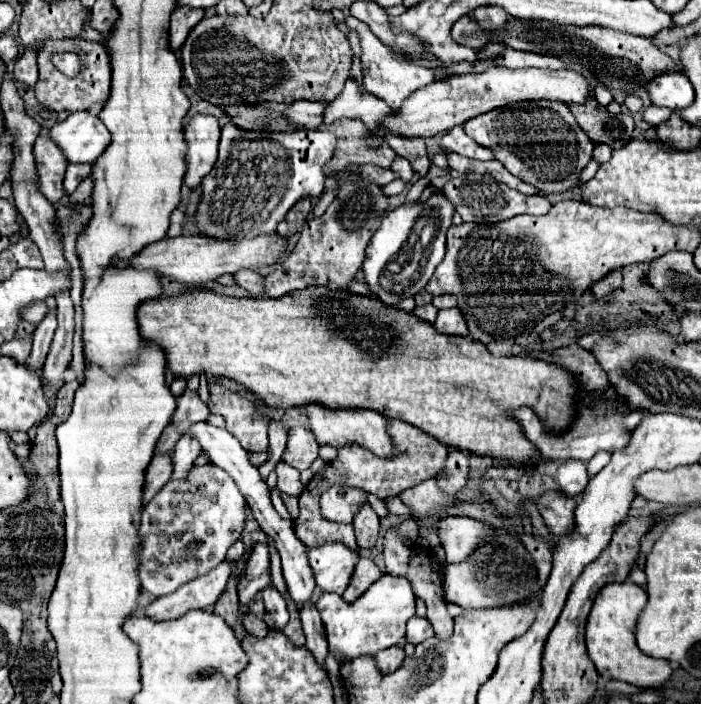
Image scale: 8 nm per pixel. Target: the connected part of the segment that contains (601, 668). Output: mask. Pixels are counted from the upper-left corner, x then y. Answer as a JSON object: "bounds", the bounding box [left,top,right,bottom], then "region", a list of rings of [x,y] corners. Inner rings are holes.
{"bounds":[585,580,673,688],"region":[[[623,580],[623,582],[617,582],[617,584],[615,582],[607,584],[597,592],[593,608],[587,616],[585,642],[587,642],[589,658],[593,660],[597,672],[603,678],[623,680],[623,682],[629,682],[629,684],[635,684],[635,686],[641,686],[641,688],[661,686],[669,680],[669,676],[673,672],[669,662],[645,656],[635,644],[637,616],[641,614],[645,604],[647,604],[645,590],[631,580]]]}

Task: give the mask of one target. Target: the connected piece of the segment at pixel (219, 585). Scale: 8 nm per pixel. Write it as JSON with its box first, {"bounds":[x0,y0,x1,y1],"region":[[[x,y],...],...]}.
{"bounds":[143,560,233,620],"region":[[[225,560],[217,568],[207,572],[203,578],[195,578],[181,586],[181,590],[153,600],[143,614],[153,620],[171,620],[183,616],[187,610],[213,606],[217,598],[223,594],[231,572],[233,566],[229,566],[229,562]]]}

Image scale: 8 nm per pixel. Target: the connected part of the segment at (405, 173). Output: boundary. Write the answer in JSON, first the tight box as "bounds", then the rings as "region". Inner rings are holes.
{"bounds":[391,156,413,182],"region":[[[397,156],[395,160],[393,160],[393,166],[391,166],[391,170],[399,176],[399,178],[403,178],[405,182],[409,182],[411,178],[413,178],[413,170],[411,170],[411,166],[409,166],[409,162],[405,160],[405,158],[401,158],[401,156]]]}

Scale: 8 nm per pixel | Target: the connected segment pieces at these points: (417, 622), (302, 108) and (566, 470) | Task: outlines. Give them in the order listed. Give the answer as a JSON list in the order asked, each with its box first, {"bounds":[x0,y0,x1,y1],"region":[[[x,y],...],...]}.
[{"bounds":[407,616,433,644],"region":[[[413,616],[407,622],[407,640],[409,642],[419,644],[425,638],[431,638],[431,636],[433,636],[433,628],[431,628],[431,624],[429,624],[429,620],[425,616]]]},{"bounds":[285,102,327,128],"region":[[[295,102],[285,110],[285,116],[295,122],[295,126],[317,128],[323,124],[323,110],[327,104],[321,102]]]},{"bounds":[557,460,589,496],"region":[[[569,460],[559,466],[557,484],[559,488],[569,496],[579,496],[589,482],[587,476],[587,464],[581,460]]]}]

